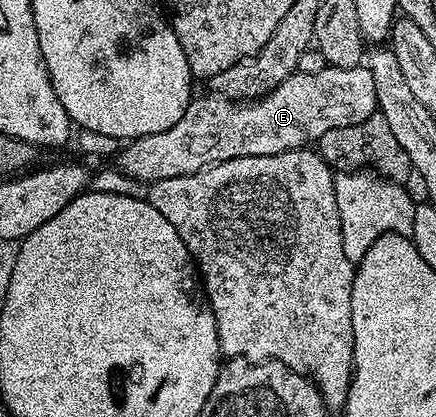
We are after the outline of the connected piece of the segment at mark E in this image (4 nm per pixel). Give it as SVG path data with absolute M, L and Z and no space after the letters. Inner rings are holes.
M324 66L318 73L293 73L267 95L251 101L237 101L223 97L212 99L193 98L188 112L181 117L178 125L162 133L150 133L141 139L133 139L120 155L118 166L126 174L146 184L166 181L170 177L182 177L198 173L215 163L230 161L238 157L262 157L277 155L283 151L298 151L315 144L330 129L358 125L378 111L376 82L367 66L333 67Z

